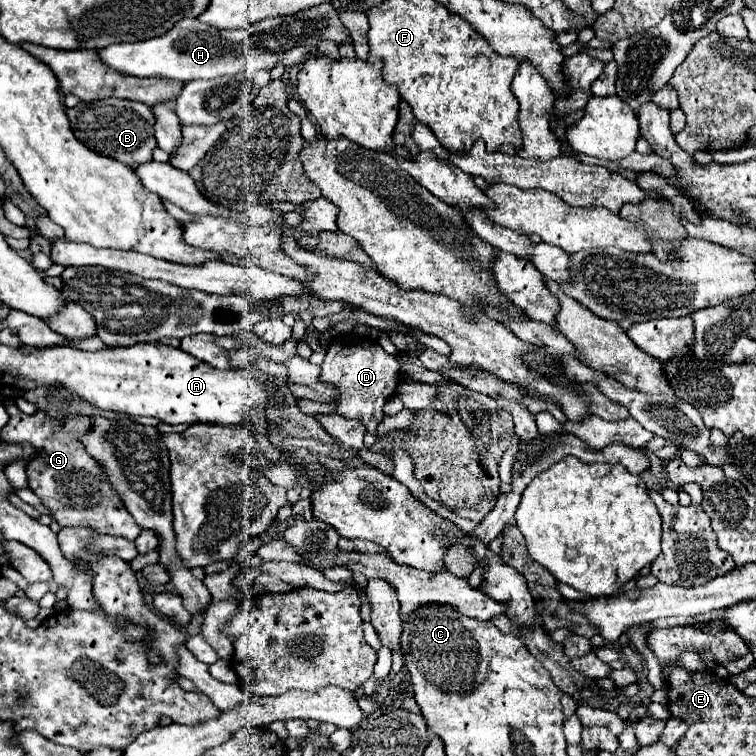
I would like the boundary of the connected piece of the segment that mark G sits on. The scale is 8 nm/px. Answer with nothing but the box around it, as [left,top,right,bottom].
[1,400,141,540]

